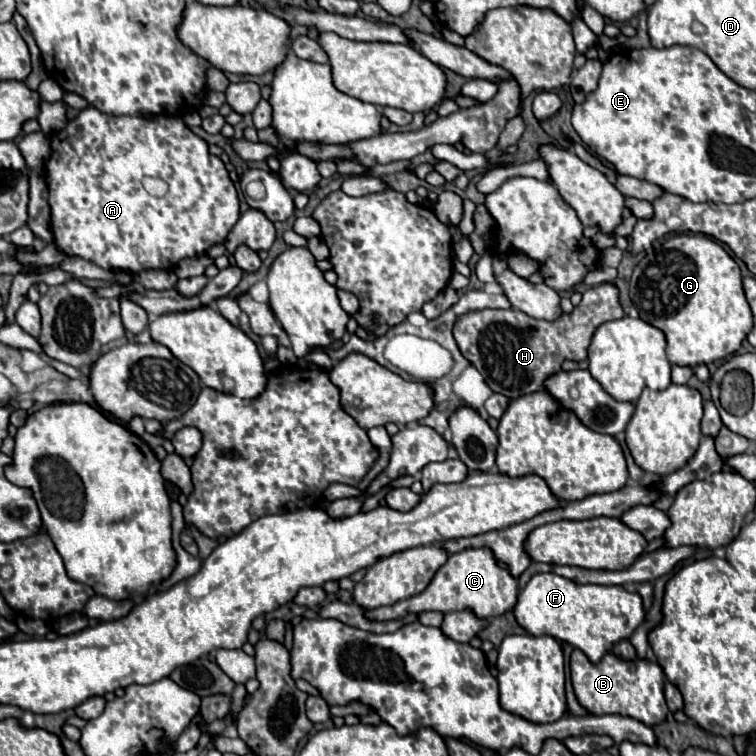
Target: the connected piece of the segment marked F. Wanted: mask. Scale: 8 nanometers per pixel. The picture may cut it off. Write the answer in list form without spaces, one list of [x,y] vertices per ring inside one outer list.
[[[548,572],[534,574],[526,588],[520,590],[514,618],[528,634],[548,634],[556,640],[568,642],[580,648],[596,664],[606,652],[610,652],[612,644],[630,638],[630,634],[642,624],[644,610],[642,598],[636,592],[624,590],[622,586],[578,584]]]

